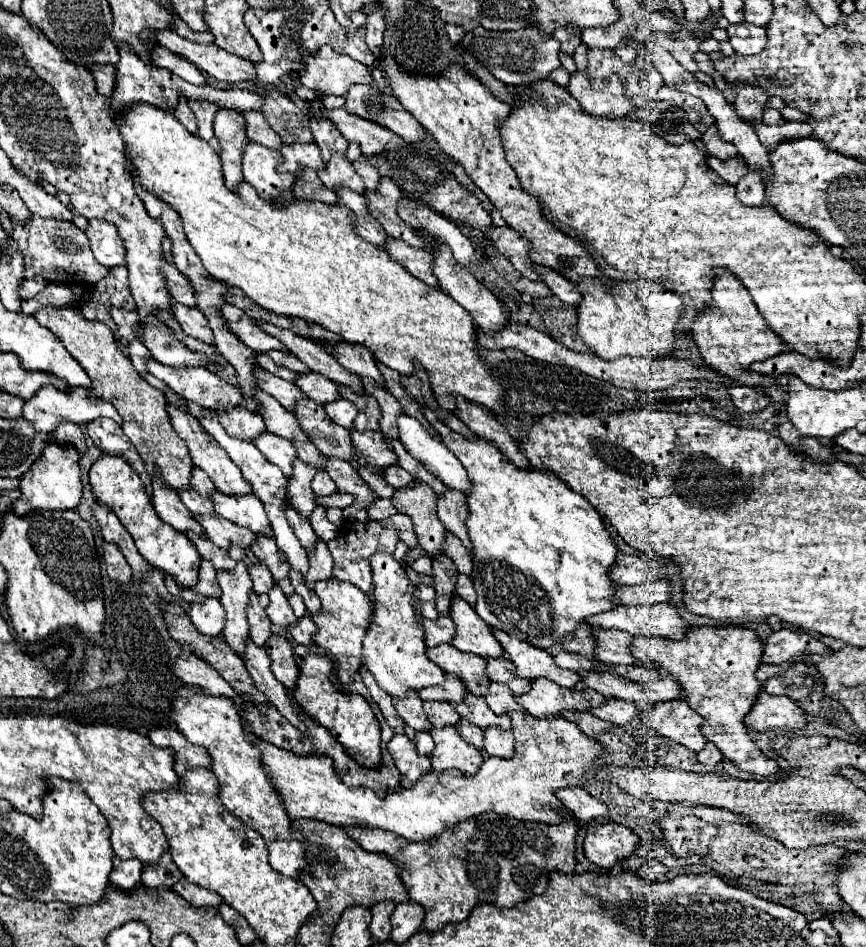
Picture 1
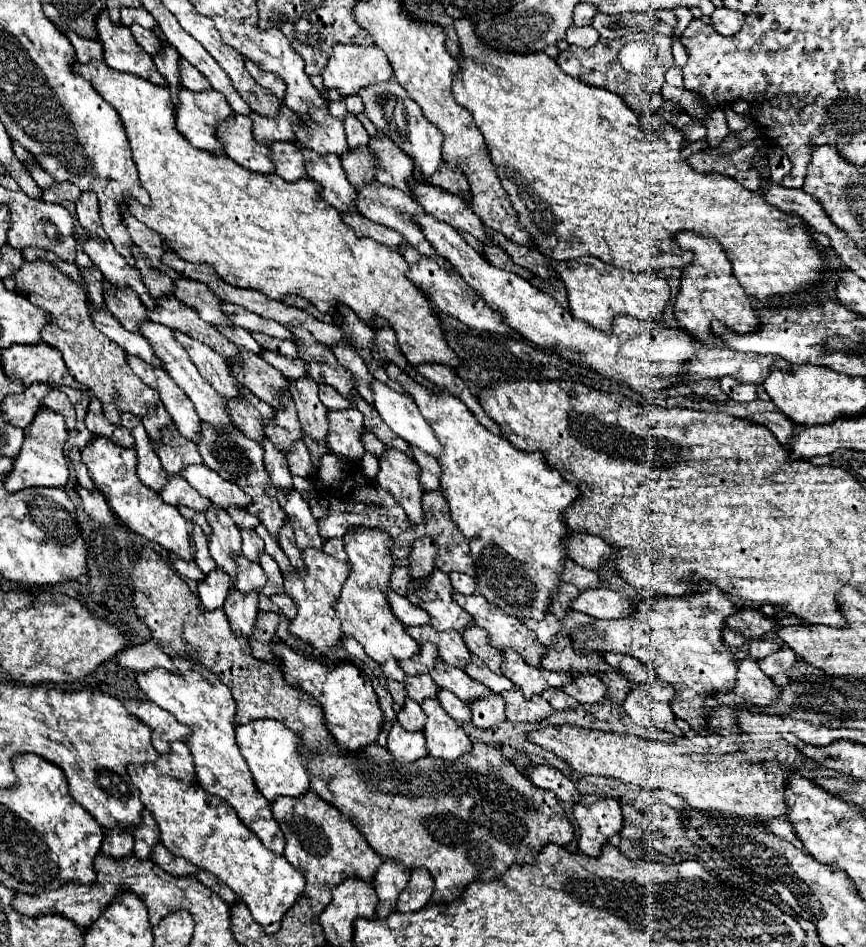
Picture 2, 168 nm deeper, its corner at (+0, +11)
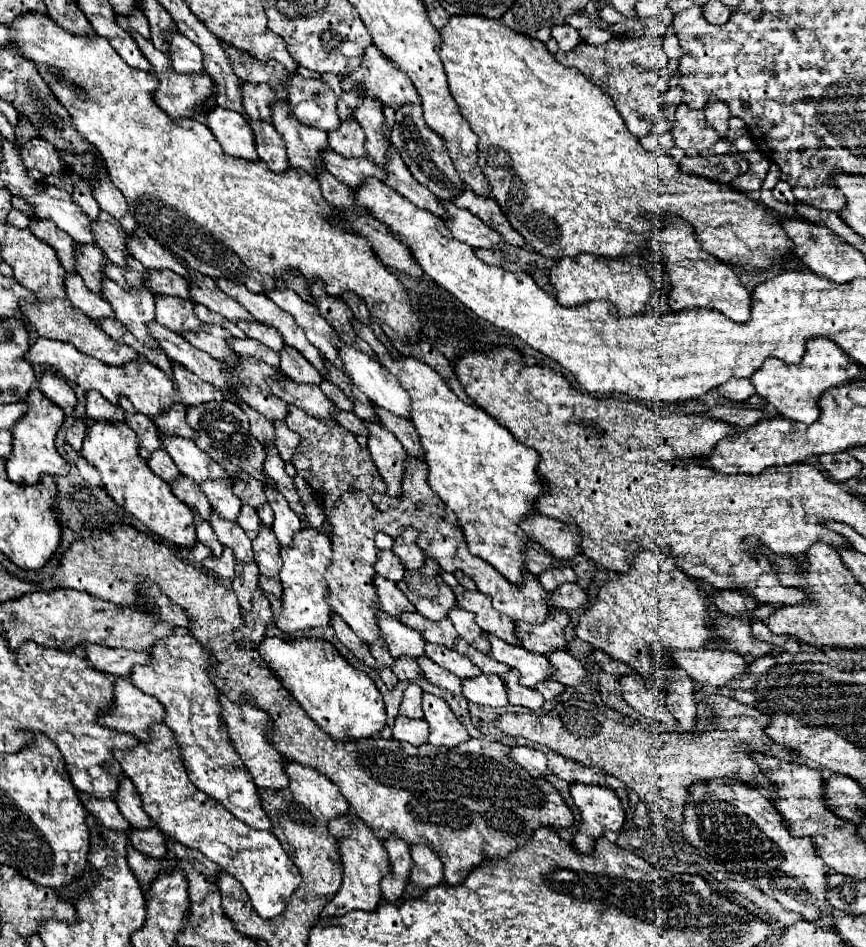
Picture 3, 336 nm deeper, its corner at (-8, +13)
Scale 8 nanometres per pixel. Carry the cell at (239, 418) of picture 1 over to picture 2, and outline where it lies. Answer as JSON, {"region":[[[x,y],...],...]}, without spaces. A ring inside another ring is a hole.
{"region":[[[176,333],[176,339],[184,345],[184,349],[188,351],[192,363],[198,367],[200,375],[212,383],[212,387],[226,399],[232,399],[238,395],[238,383],[236,377],[232,377],[228,363],[222,355],[218,355],[216,351],[212,351],[208,345],[188,337],[186,333]]]}

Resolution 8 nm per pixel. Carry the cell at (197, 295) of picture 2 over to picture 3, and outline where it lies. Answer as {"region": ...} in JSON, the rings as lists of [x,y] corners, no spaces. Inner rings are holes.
{"region":[[[148,269],[148,277],[144,279],[144,285],[154,293],[188,299],[188,283],[184,281],[184,277],[176,275],[170,269]]]}

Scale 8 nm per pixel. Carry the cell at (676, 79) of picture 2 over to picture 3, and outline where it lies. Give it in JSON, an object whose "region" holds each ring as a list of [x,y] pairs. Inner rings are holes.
{"region":[[[670,87],[668,93],[664,95],[664,105],[666,105],[666,121],[670,123],[670,131],[672,131],[672,123],[674,123],[674,111],[676,107],[682,103],[682,91],[680,87]]]}

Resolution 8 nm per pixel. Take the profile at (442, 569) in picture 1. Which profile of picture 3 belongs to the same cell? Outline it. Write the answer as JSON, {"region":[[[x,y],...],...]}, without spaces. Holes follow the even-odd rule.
{"region":[[[412,527],[402,529],[402,533],[394,539],[392,551],[406,569],[418,569],[420,563],[424,561],[424,553],[416,545],[416,529],[412,529]]]}

